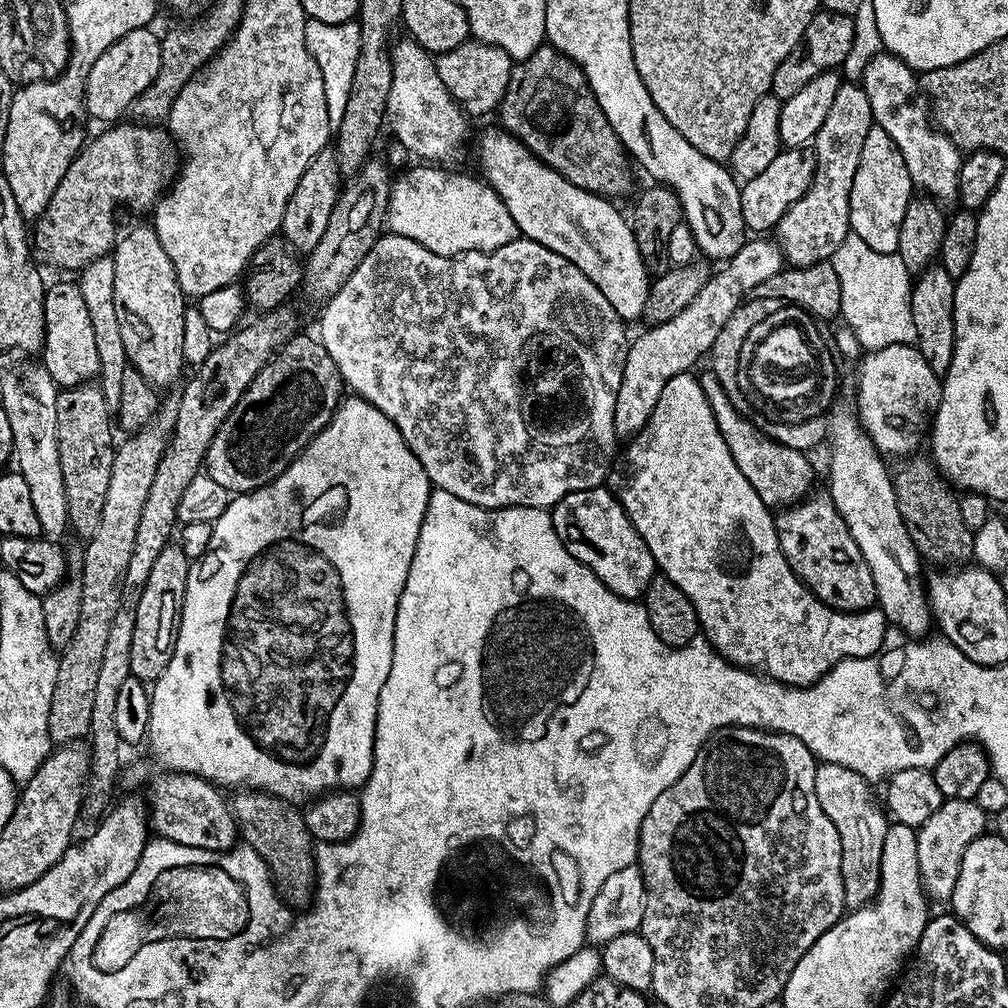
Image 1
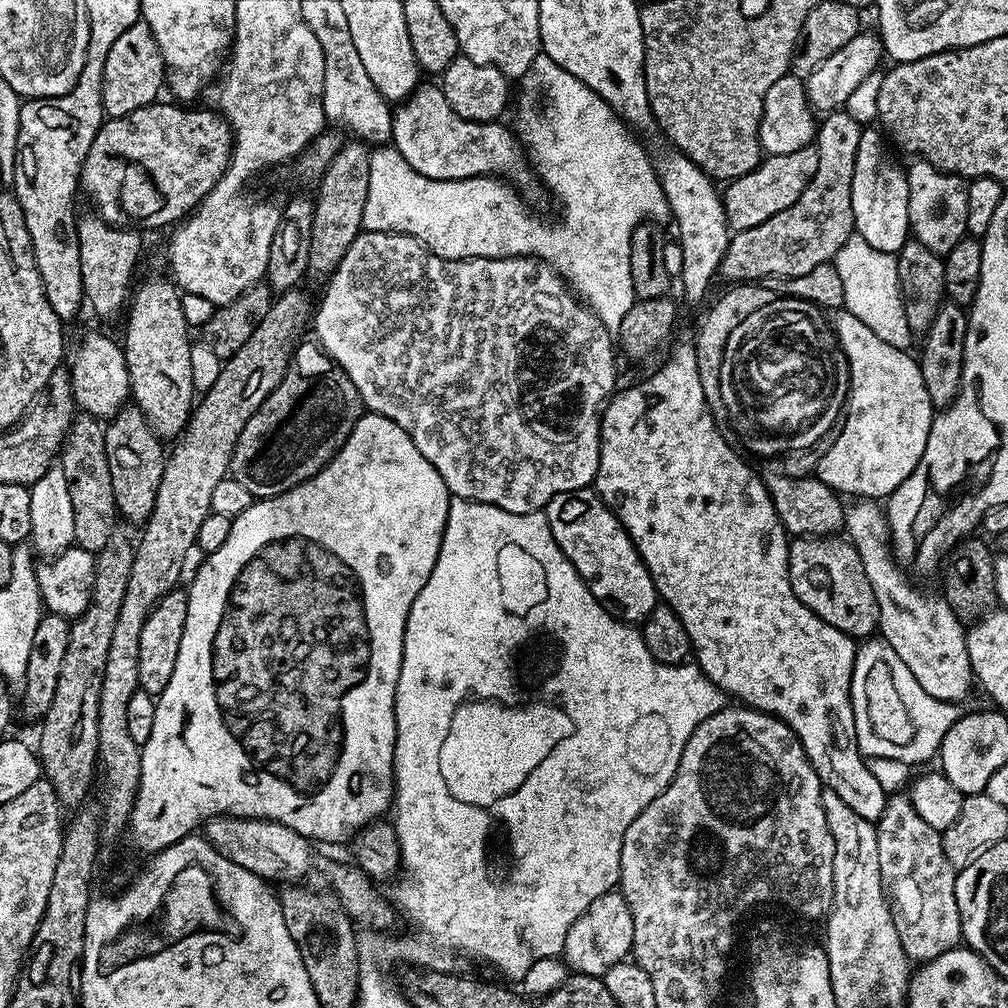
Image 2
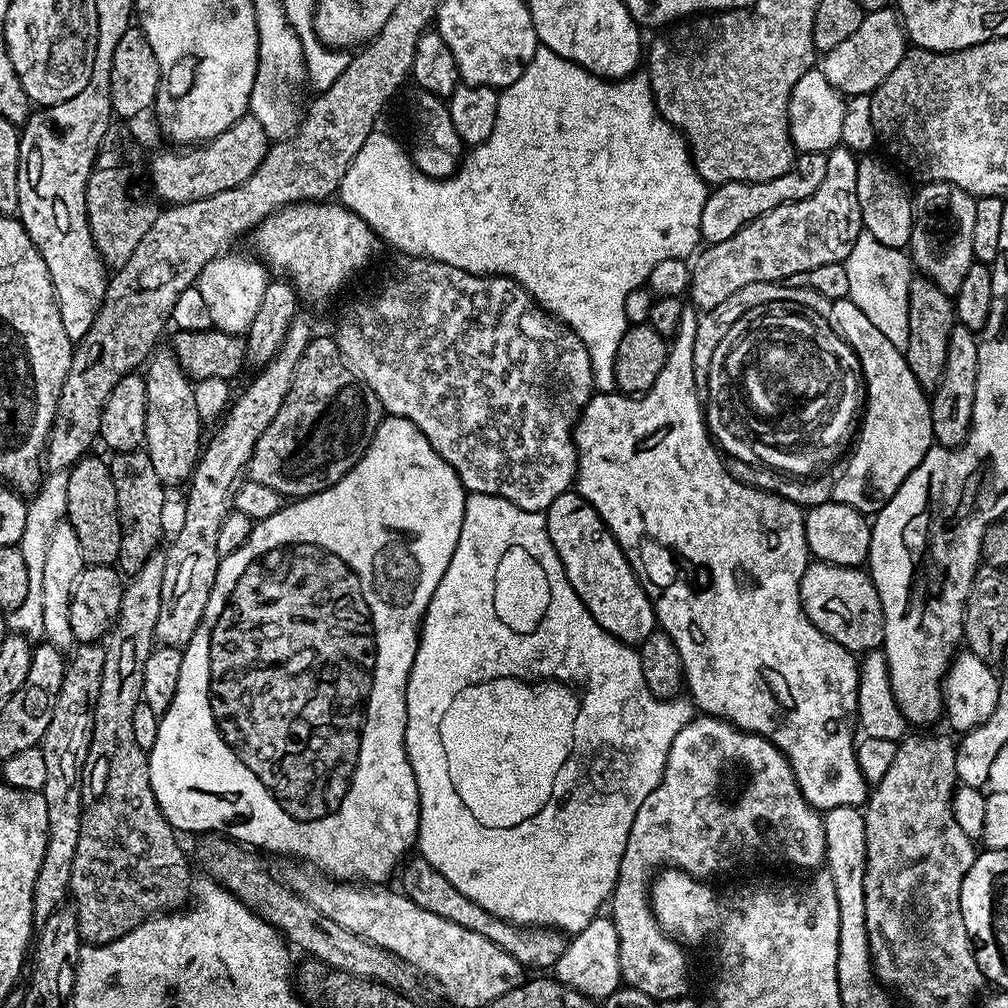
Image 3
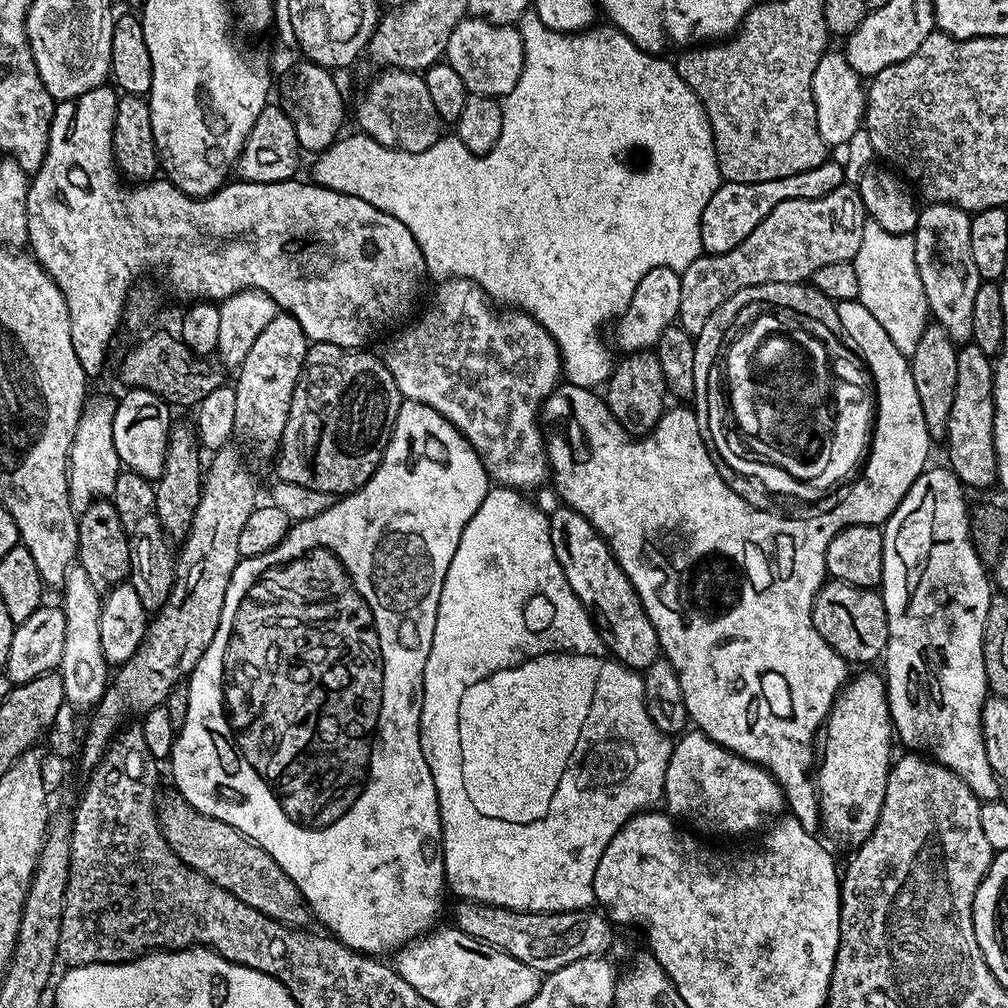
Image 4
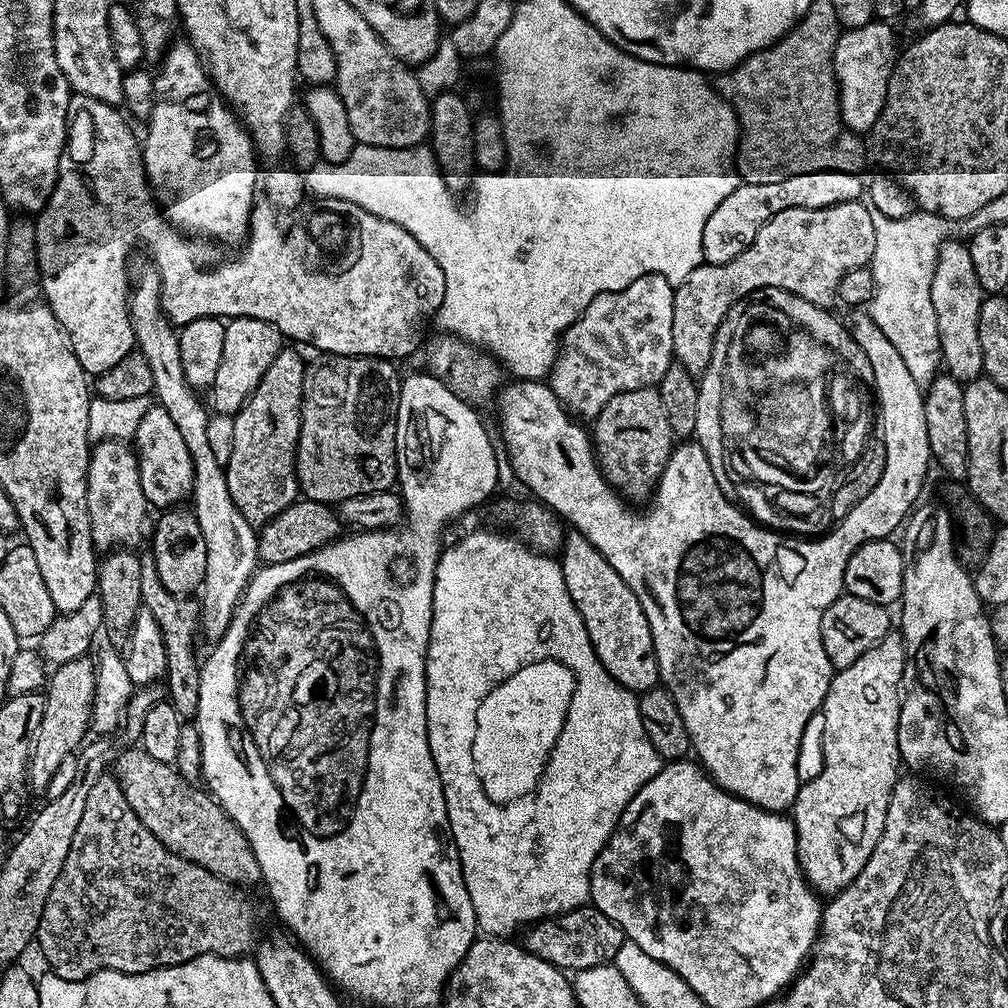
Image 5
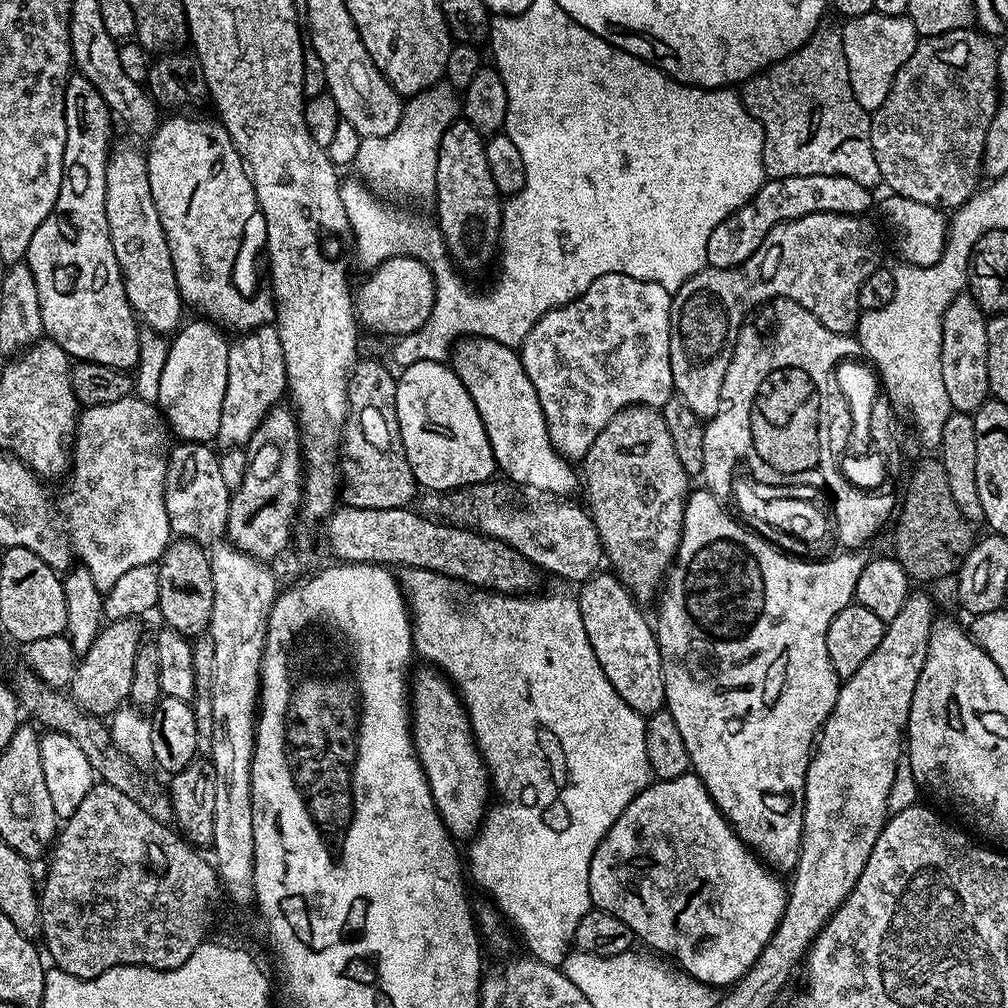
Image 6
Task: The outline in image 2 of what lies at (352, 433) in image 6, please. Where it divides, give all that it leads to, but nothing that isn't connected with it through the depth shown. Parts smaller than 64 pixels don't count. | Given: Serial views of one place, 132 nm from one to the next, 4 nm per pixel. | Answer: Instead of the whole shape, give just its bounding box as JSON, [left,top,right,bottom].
[231,339,365,498]

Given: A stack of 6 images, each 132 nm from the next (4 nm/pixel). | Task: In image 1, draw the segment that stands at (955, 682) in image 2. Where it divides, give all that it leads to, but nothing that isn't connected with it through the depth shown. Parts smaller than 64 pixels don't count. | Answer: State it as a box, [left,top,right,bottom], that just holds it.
[826,391,934,637]

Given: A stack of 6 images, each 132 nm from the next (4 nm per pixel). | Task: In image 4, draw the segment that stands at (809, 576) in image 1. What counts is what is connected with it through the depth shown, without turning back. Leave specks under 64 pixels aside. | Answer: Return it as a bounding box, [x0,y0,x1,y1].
[812,579,888,666]

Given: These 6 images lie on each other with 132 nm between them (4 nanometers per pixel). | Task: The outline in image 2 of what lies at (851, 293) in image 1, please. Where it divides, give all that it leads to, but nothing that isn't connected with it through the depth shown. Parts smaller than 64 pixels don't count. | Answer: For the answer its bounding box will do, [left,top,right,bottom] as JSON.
[834,235,912,349]

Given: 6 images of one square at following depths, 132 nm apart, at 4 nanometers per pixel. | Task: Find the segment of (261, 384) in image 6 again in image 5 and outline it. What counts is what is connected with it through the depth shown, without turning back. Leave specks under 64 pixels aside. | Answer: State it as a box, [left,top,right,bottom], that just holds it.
[210,316,282,416]

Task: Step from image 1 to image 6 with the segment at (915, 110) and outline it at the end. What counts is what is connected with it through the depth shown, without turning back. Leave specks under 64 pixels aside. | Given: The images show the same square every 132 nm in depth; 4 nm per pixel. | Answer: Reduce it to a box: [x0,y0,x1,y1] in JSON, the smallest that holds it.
[942,294,989,413]

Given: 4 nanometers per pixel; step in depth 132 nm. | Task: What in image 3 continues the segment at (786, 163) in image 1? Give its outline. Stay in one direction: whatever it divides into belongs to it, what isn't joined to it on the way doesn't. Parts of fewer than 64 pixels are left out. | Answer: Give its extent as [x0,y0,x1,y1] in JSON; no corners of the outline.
[701,152,827,245]

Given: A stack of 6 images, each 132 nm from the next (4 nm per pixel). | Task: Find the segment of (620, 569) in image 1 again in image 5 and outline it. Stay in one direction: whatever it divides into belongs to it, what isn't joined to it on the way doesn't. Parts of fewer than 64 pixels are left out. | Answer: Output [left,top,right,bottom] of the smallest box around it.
[558,531,661,693]

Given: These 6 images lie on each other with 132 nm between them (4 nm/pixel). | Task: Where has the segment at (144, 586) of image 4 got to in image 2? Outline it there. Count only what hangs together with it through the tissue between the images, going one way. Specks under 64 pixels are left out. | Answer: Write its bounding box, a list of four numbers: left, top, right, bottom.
[104,404,166,526]

